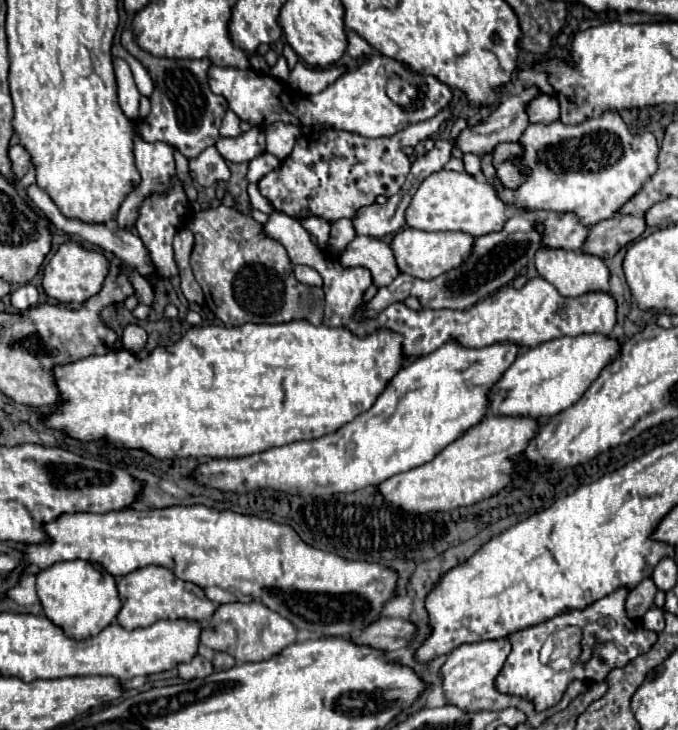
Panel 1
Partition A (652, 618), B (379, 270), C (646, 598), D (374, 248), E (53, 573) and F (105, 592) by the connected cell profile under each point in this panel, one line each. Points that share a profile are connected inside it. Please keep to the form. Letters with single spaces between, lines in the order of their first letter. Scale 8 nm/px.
A
B D
C
E F

